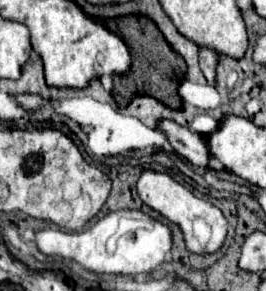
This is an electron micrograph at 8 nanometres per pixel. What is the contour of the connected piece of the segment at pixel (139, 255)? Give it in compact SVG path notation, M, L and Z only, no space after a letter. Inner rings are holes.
M116 210L82 232L56 228L36 230L38 250L46 256L64 256L96 274L142 274L160 266L172 248L170 228L140 210Z

